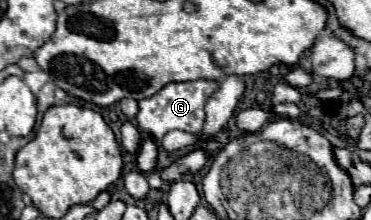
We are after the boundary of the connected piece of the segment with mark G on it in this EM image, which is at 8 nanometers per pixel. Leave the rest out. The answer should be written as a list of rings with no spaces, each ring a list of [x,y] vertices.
[[[195,79],[195,81],[183,81],[183,83],[167,83],[161,91],[157,91],[149,99],[139,101],[139,113],[137,113],[137,125],[141,131],[151,133],[155,141],[161,141],[165,133],[173,129],[181,129],[187,133],[199,133],[205,123],[205,101],[209,95],[217,89],[215,81],[207,79]]]

